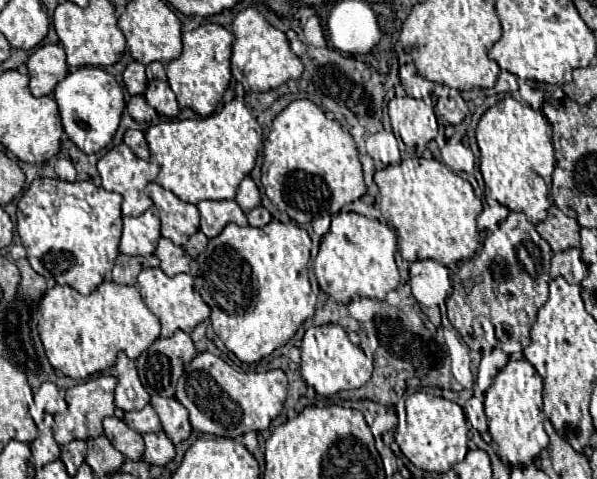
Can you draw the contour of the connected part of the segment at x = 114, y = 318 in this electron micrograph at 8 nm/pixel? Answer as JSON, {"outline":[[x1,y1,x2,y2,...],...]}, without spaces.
{"outline":[[103,282,93,294,83,296,67,284,63,286,57,284,45,292,39,304,37,330,53,368,61,370,69,378,89,378,105,368,111,368,115,364,117,352,125,352,131,360,135,360,143,350,147,350,151,342,159,338,159,318,145,306,135,286,119,286,115,282]]}

